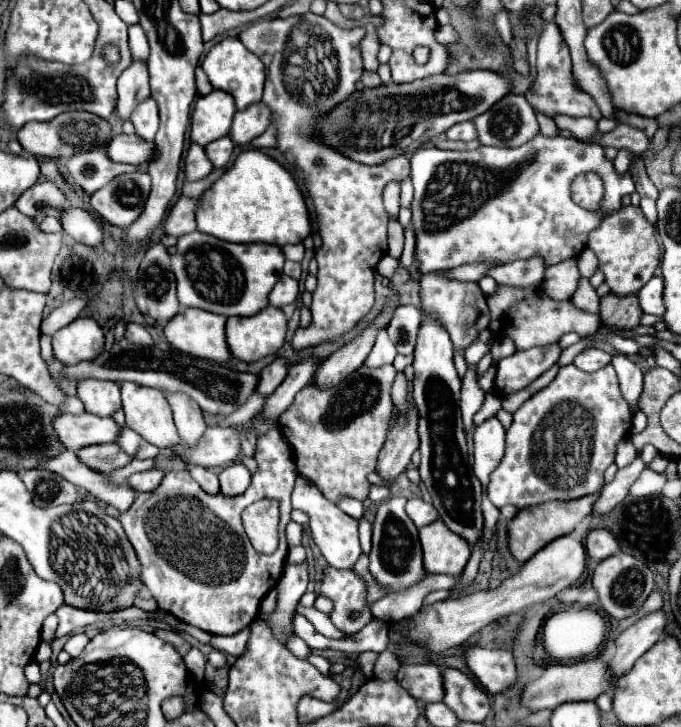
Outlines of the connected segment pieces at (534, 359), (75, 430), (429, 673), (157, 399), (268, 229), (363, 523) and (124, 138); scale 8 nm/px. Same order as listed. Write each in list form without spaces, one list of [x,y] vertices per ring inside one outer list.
[[[553,345],[547,349],[533,347],[527,351],[515,351],[511,357],[505,357],[497,363],[495,393],[509,395],[527,387],[533,379],[545,373],[553,363],[557,363],[561,347]]]
[[[63,413],[55,419],[53,425],[59,441],[69,451],[79,451],[83,447],[99,443],[115,443],[121,431],[121,425],[117,425],[113,417],[97,417],[91,413],[83,415]]]
[[[411,663],[401,665],[397,681],[407,689],[415,699],[429,703],[443,701],[443,673],[435,663]]]
[[[121,383],[121,397],[129,429],[159,449],[179,443],[171,407],[161,391],[137,383]]]
[[[257,149],[239,153],[235,163],[199,197],[195,219],[201,233],[231,243],[287,245],[301,243],[311,233],[307,205],[291,173]]]
[[[365,517],[359,519],[359,540],[362,553],[369,555],[372,548],[372,525]]]
[[[117,135],[109,141],[105,151],[115,163],[141,165],[153,157],[153,143],[147,143],[137,135]]]

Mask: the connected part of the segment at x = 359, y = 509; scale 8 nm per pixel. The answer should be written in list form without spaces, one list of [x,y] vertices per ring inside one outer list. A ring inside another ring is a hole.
[[[351,497],[341,499],[341,501],[337,503],[337,507],[339,507],[341,511],[345,511],[347,515],[355,517],[355,519],[359,519],[359,517],[363,515],[363,503],[361,503],[361,501],[355,501],[355,499],[351,499]]]

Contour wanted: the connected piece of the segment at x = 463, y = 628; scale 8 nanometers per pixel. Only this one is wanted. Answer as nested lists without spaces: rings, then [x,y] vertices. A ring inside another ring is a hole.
[[[563,535],[563,537],[547,543],[547,547],[543,547],[541,551],[537,551],[537,555],[533,555],[515,575],[507,577],[499,587],[479,591],[473,595],[465,595],[465,597],[451,597],[451,599],[439,601],[435,605],[421,607],[419,613],[409,617],[411,625],[409,625],[407,633],[415,643],[421,643],[429,651],[443,653],[449,647],[461,645],[471,635],[481,631],[485,625],[489,625],[501,617],[507,617],[507,615],[519,613],[531,605],[549,601],[559,591],[563,591],[565,587],[575,583],[581,577],[583,569],[585,569],[583,543],[575,535]]]

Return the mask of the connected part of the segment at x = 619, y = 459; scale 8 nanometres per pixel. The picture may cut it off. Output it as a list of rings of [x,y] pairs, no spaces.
[[[627,437],[627,439],[623,439],[623,441],[619,443],[619,447],[617,447],[617,457],[615,457],[617,467],[621,469],[621,467],[631,465],[631,463],[635,461],[635,457],[637,457],[637,449],[633,447],[631,439],[629,439],[629,437]]]

